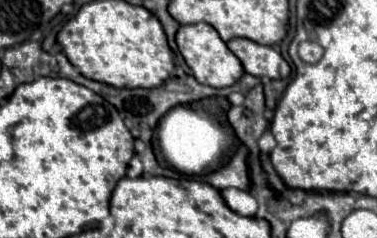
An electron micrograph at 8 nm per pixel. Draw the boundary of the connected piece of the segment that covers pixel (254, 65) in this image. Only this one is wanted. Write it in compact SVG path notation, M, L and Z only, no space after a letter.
M240 37L230 39L226 45L240 59L244 71L254 77L284 79L290 75L290 65L282 59L282 55L274 47L266 47Z

